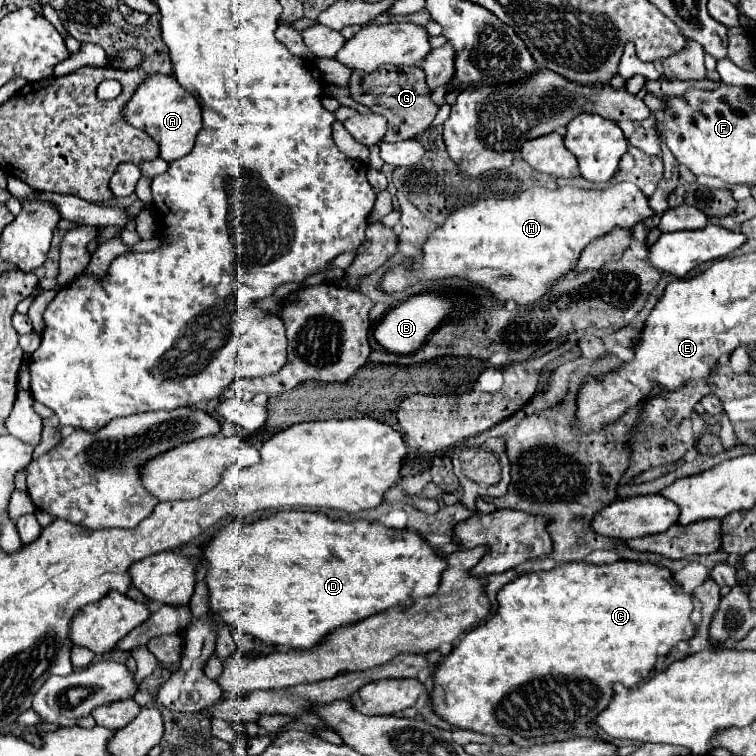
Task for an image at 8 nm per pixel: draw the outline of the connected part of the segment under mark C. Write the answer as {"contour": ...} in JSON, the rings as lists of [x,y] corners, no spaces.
{"contour":[[[619,560],[619,562],[603,564],[603,566],[589,566],[589,564],[581,564],[581,562],[571,562],[571,564],[563,564],[563,566],[557,566],[547,572],[541,570],[541,572],[523,574],[499,590],[497,604],[499,606],[497,606],[495,614],[489,616],[489,620],[485,624],[467,632],[459,640],[459,646],[455,646],[449,652],[449,656],[437,666],[437,670],[433,672],[433,688],[431,688],[433,712],[439,718],[443,718],[445,722],[449,722],[455,728],[463,728],[463,730],[471,730],[471,732],[479,732],[479,734],[489,734],[489,736],[537,738],[537,736],[565,732],[571,726],[591,722],[613,698],[611,684],[621,682],[623,686],[631,688],[637,682],[645,680],[651,674],[651,670],[657,662],[657,656],[669,654],[669,650],[677,642],[689,640],[695,632],[695,626],[689,620],[689,616],[693,612],[693,596],[689,596],[681,590],[681,586],[675,582],[673,574],[667,568],[657,568],[651,562],[637,564],[637,562],[629,562],[629,560]]]}

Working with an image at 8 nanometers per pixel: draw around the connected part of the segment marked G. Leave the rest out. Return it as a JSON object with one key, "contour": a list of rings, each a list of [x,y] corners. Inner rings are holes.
{"contour":[[[385,66],[377,72],[357,72],[351,70],[349,94],[355,102],[367,106],[371,112],[377,112],[387,118],[387,132],[383,142],[399,142],[417,138],[433,122],[439,106],[431,100],[431,90],[425,82],[425,72],[417,66]]]}

